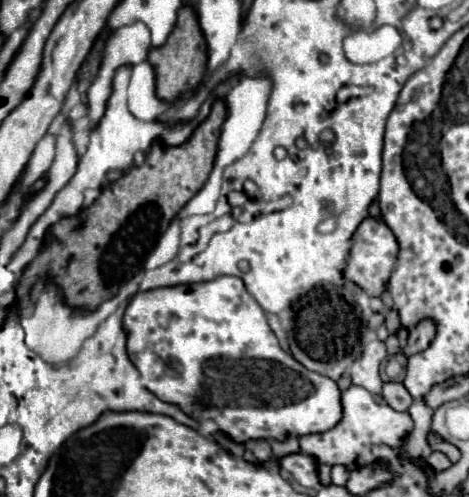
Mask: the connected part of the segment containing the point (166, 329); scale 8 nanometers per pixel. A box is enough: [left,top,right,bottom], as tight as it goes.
[125,276,341,442]

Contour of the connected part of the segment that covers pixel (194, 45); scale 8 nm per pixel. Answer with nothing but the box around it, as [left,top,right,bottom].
[149,6,207,102]

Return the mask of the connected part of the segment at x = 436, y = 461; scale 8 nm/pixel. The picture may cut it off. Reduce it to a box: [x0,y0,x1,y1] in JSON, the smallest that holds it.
[427,452,451,472]

